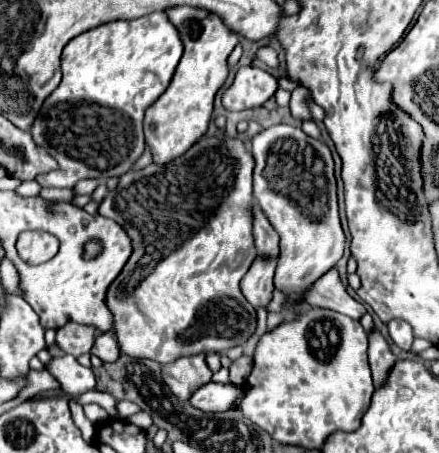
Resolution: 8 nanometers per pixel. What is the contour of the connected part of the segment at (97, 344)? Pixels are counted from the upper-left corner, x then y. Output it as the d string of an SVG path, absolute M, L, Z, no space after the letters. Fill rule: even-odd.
M112 331L96 335L96 341L94 341L94 347L92 347L90 353L100 357L104 363L106 361L116 361L118 355L120 355L120 347L118 347L116 337L112 335Z

